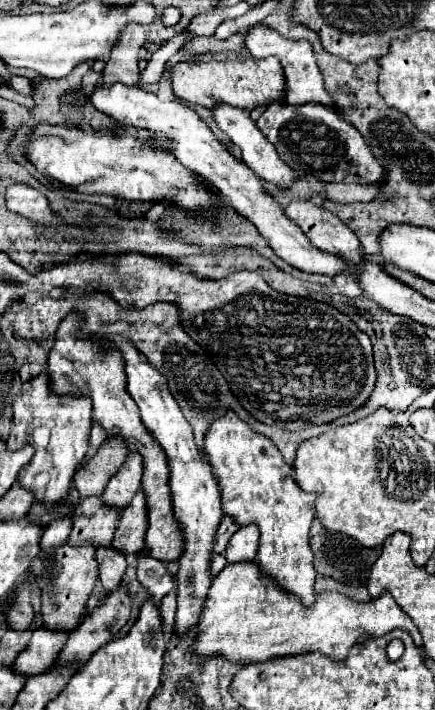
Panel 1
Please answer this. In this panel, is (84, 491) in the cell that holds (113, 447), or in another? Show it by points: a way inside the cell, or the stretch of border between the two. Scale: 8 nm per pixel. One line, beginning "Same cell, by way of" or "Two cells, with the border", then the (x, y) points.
Same cell, by way of (100, 469)

